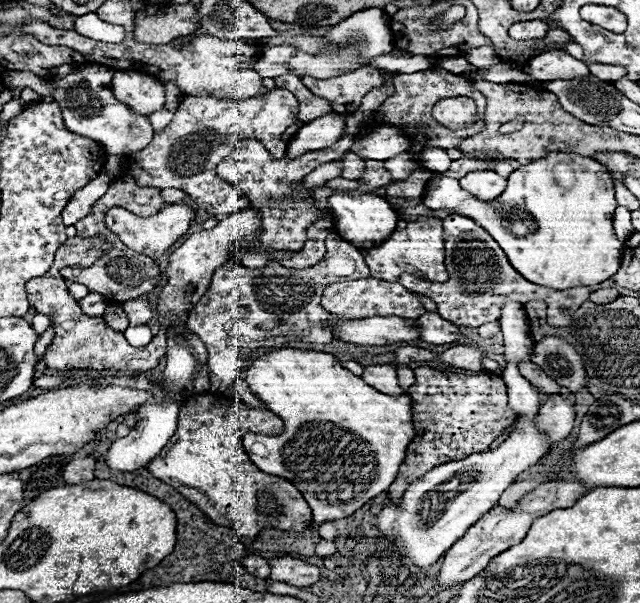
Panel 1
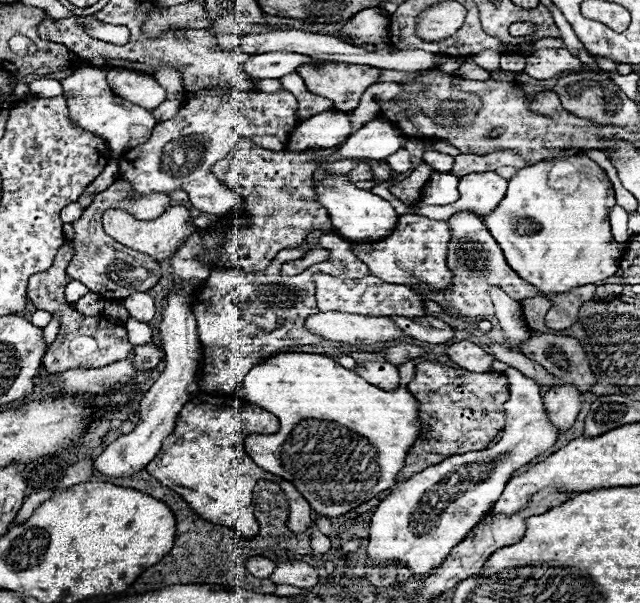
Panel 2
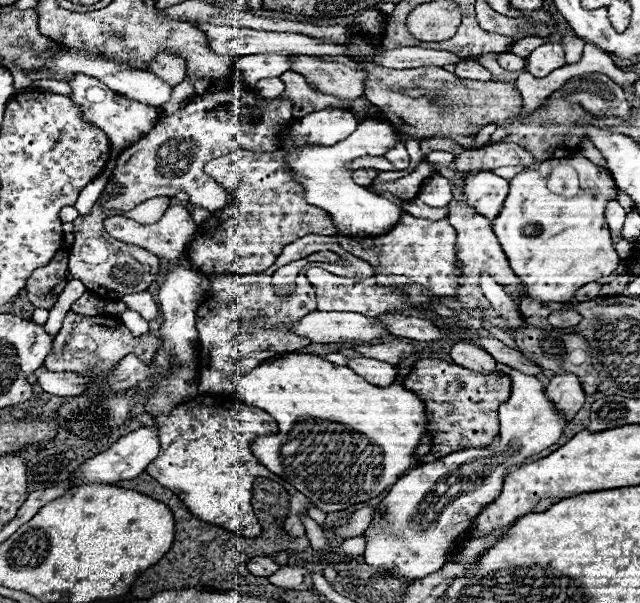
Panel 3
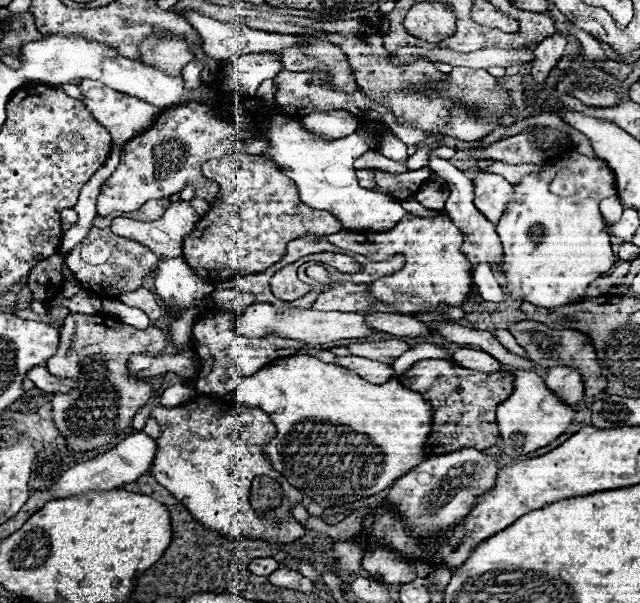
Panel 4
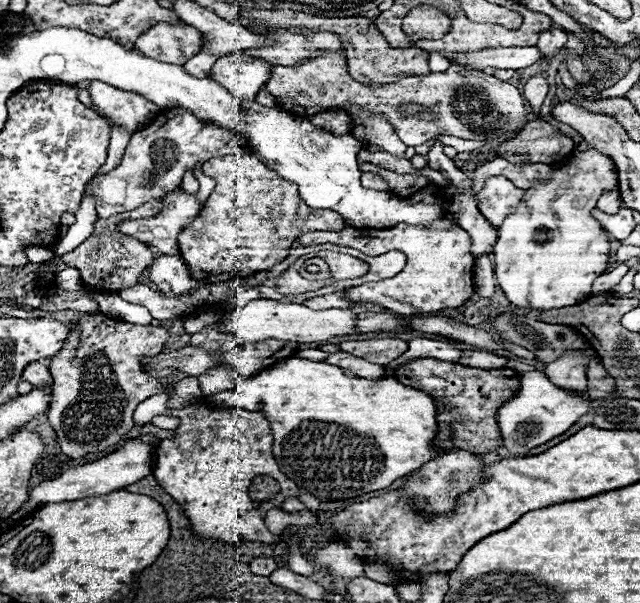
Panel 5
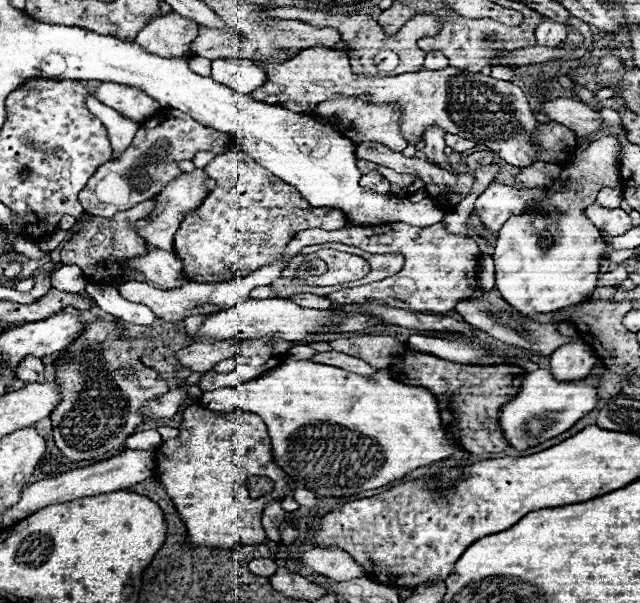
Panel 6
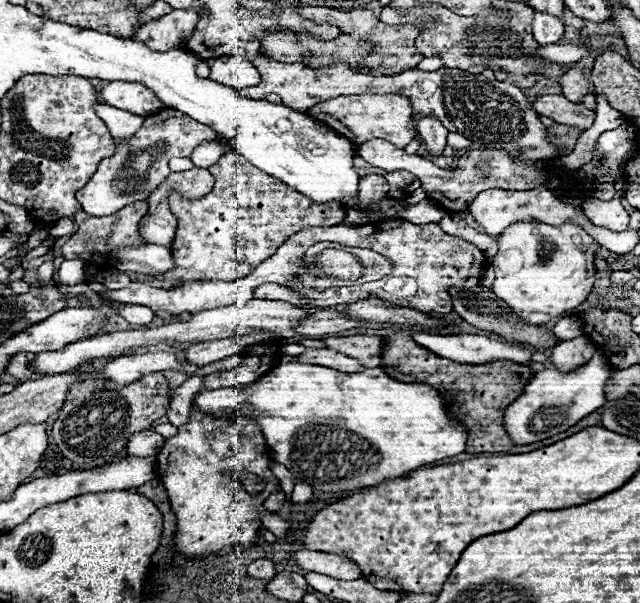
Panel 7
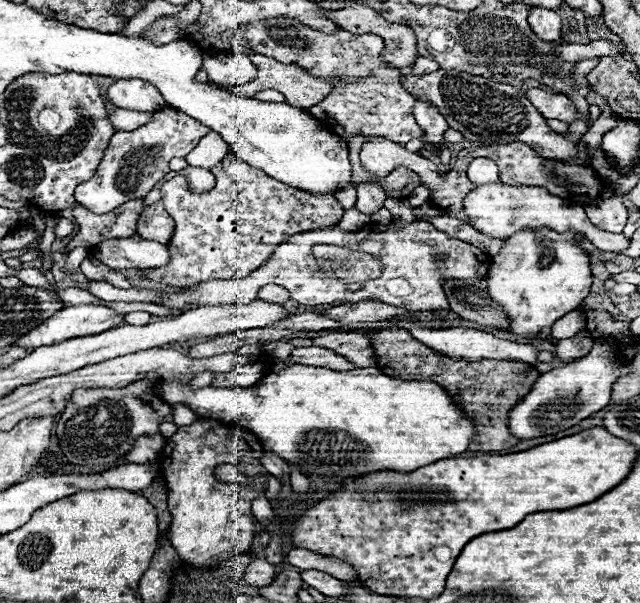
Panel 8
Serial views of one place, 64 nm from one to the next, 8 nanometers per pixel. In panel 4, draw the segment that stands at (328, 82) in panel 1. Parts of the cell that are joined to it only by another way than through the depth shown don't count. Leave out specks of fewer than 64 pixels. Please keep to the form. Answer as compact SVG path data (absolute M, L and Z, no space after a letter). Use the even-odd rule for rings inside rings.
M298 36L304 38L304 44L294 44L292 48L284 48L282 52L274 52L286 70L310 70L310 68L326 68L332 72L330 86L344 92L354 92L358 84L354 82L350 64L342 54L338 44L326 40L326 36Z

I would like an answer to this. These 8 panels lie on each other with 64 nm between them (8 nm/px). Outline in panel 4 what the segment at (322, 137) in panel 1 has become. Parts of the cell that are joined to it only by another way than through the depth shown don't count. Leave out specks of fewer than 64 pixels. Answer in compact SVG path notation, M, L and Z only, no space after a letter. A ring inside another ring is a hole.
M346 110L312 112L302 118L302 126L312 130L314 134L336 140L336 138L344 138L344 136L352 134L358 128L358 118L354 118Z

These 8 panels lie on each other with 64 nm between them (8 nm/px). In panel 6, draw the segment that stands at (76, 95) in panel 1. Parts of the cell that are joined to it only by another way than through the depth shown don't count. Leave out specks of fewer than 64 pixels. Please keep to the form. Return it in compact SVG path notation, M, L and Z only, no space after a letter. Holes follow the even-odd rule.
M104 82L102 86L98 86L94 96L102 104L118 110L120 114L136 122L146 122L146 118L152 118L150 114L156 116L158 110L162 108L158 102L154 102L154 98L150 98L142 90L114 82Z

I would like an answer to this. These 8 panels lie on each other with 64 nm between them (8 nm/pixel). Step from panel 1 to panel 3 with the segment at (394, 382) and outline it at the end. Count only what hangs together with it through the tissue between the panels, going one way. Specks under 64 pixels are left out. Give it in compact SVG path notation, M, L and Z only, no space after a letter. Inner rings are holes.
M350 358L348 368L352 368L358 376L366 378L376 386L388 386L396 380L396 368L392 364L374 360L374 358Z

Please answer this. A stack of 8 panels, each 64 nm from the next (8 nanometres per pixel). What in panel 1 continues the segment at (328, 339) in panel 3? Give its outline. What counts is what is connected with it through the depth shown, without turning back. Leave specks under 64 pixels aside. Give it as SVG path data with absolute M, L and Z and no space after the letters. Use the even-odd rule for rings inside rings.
M330 314L324 326L332 332L334 338L362 346L384 346L400 340L418 340L416 320L398 318L398 316L346 320Z

